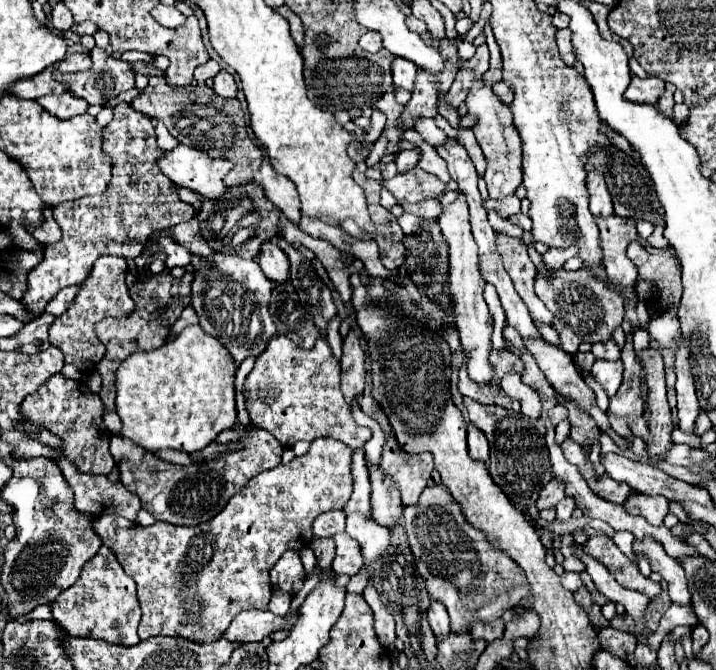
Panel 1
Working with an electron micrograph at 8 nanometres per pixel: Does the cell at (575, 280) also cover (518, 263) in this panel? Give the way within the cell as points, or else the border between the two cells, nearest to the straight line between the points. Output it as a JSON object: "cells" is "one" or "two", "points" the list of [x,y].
{"cells":"two","points":[[538,272],[535,277],[534,290],[537,297],[543,301],[547,309],[555,316],[552,326]]}

